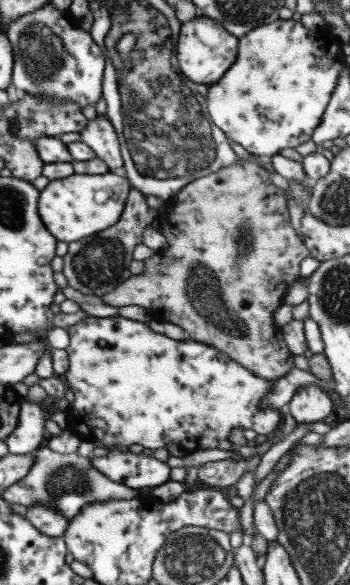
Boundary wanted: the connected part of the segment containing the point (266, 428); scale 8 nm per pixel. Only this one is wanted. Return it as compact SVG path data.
M118 315L117 317L96 318L90 316L83 321L76 322L76 325L67 329L70 335L70 346L65 349L69 355L69 369L63 373L61 379L70 387L76 396L73 404L69 405L67 410L71 417L67 421L67 429L70 429L81 441L89 439L95 443L97 451L101 451L101 445L107 447L106 450L128 450L140 449L145 452L150 452L159 447L166 447L167 443L177 443L181 450L186 454L192 454L198 450L207 449L233 449L232 442L229 440L229 435L234 427L242 430L253 429L256 431L258 438L263 439L274 435L278 432L280 425L280 410L271 408L264 408L260 412L260 404L264 394L272 388L274 380L260 379L256 375L252 375L246 367L242 367L240 363L236 363L234 359L230 359L228 355L222 354L218 349L209 347L204 343L197 343L196 341L186 339L185 341L175 341L166 335L155 333L150 327L142 322L134 321L132 319L125 319Z

